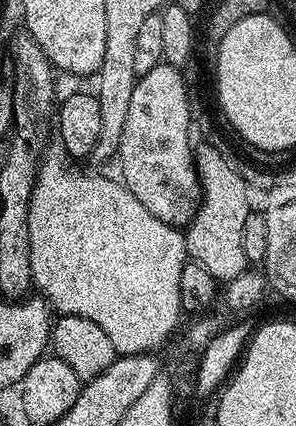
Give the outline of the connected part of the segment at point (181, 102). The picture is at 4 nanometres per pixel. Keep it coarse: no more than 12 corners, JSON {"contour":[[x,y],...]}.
{"contour":[[138,75],[117,163],[165,224],[199,214],[187,83]]}

